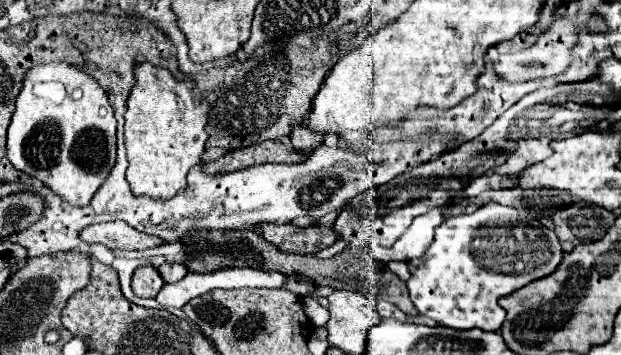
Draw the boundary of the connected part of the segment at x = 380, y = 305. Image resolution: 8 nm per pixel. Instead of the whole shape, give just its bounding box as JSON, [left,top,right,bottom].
[376,299,406,321]

